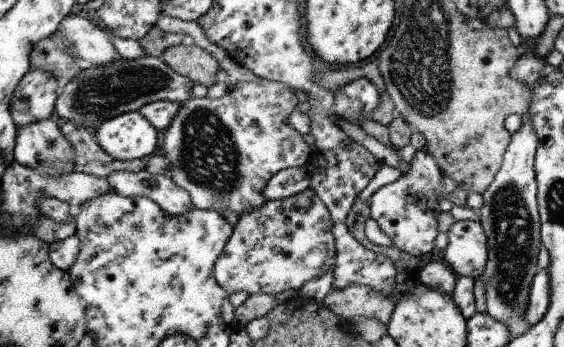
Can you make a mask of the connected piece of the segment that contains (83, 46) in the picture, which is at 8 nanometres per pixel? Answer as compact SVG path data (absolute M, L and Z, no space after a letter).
M66 16L54 34L66 36L73 43L75 56L82 59L87 66L95 68L121 58L108 33L84 17Z

